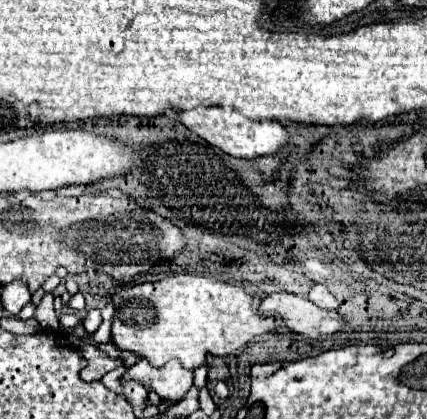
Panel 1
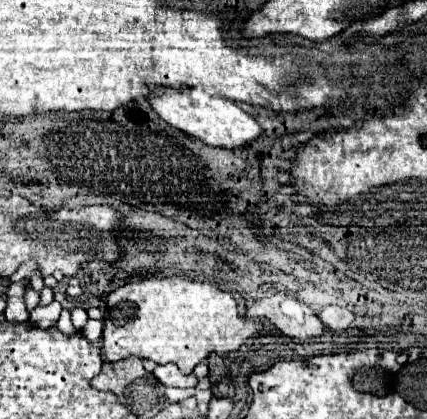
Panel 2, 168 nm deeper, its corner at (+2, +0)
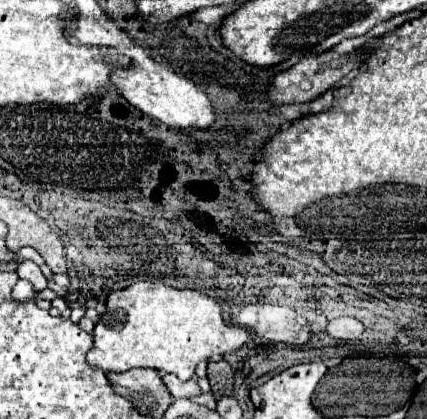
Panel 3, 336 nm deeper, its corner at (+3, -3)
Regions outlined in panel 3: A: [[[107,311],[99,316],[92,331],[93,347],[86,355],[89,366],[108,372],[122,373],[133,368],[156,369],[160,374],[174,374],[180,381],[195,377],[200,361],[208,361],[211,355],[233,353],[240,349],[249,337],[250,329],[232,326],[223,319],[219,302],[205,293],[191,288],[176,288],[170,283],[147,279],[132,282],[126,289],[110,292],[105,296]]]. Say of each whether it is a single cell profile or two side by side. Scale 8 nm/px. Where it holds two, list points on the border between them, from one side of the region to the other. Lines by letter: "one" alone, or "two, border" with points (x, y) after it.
A: one

